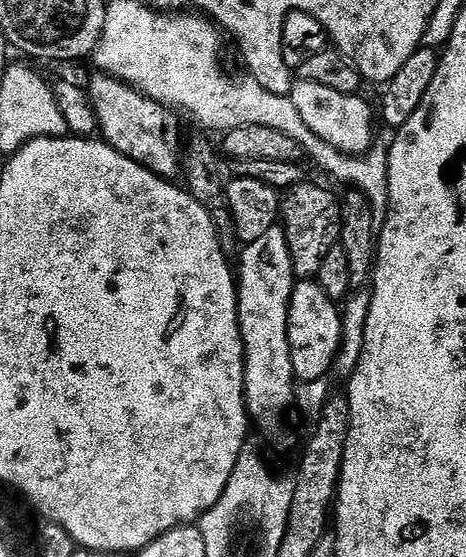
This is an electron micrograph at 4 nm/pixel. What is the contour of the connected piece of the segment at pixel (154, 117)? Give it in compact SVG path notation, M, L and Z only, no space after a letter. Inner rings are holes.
M102 72L96 76L87 82L87 90L105 144L144 169L150 169L156 177L176 178L176 173L178 176L183 169L183 143L181 145L181 133L173 118L176 116L166 106L142 94L136 86Z

